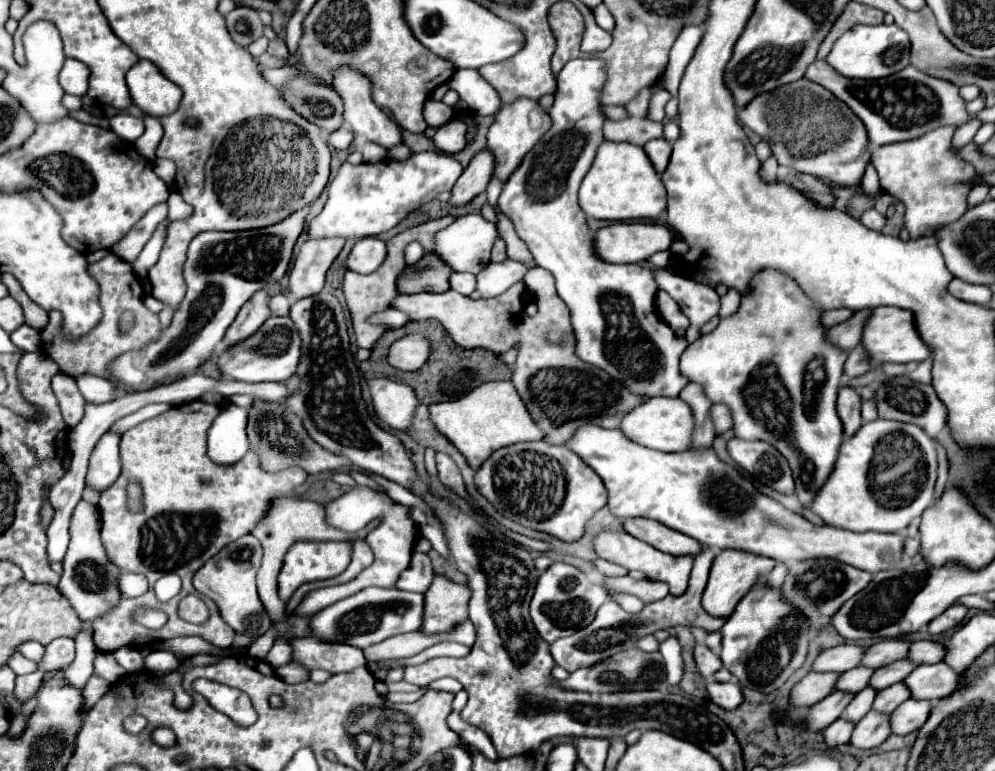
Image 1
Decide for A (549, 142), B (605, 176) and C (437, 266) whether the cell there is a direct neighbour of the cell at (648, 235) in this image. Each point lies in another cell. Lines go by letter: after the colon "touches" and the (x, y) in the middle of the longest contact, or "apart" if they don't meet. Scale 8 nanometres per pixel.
A: touches (606, 260)
B: touches (625, 221)
C: apart

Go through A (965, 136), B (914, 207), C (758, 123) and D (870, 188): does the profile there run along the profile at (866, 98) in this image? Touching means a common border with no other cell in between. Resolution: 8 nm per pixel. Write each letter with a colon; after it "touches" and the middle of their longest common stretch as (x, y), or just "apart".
A: touches (965, 122)
B: touches (914, 138)
C: touches (845, 103)
D: apart

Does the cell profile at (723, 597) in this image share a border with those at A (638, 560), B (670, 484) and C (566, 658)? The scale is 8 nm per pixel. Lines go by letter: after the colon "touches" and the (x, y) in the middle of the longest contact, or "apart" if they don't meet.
A: apart
B: touches (750, 552)
C: touches (703, 592)

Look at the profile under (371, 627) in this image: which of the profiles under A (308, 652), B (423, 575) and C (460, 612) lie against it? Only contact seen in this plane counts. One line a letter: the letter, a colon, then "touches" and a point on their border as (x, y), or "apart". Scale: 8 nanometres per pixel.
A: touches (336, 643)
B: touches (407, 591)
C: touches (422, 611)

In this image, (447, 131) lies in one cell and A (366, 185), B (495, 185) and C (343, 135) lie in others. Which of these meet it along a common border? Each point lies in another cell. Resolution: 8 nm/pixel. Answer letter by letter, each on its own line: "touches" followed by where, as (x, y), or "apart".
A: touches (443, 152)
B: apart
C: apart

